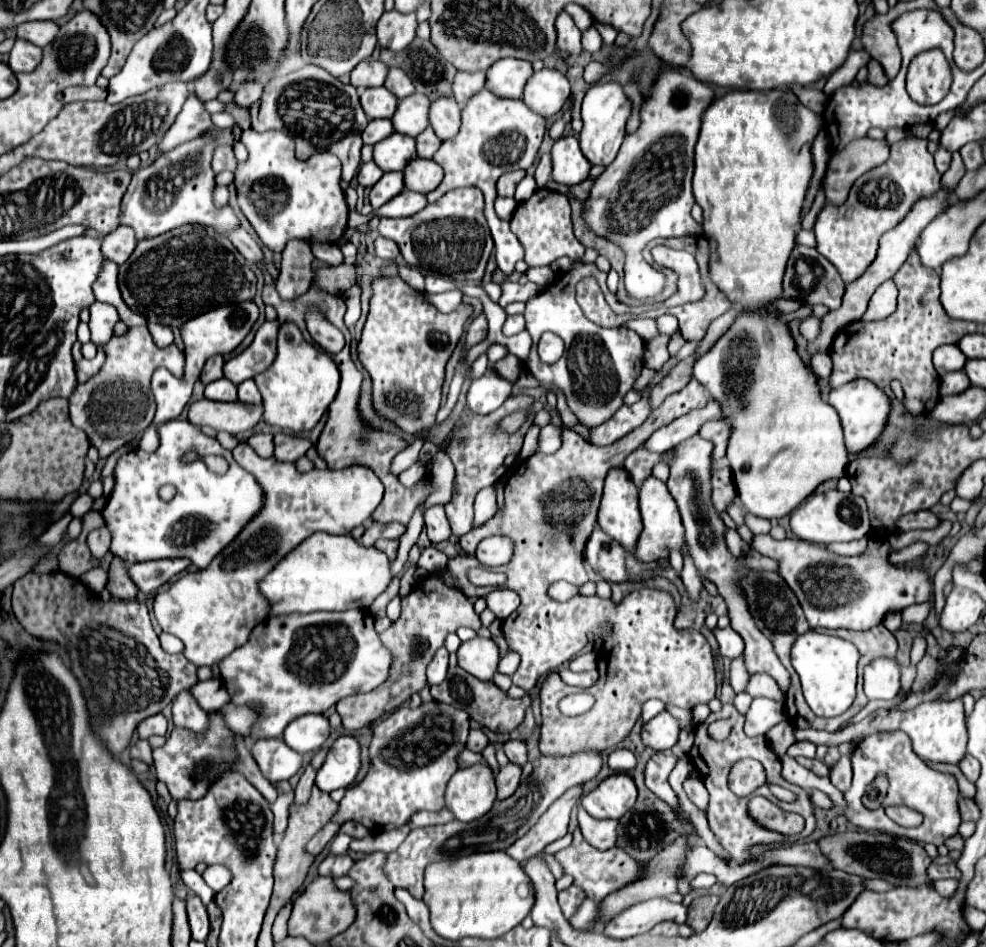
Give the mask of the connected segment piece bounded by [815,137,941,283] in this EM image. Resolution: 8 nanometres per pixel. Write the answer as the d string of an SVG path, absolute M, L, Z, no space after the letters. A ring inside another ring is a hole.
M907 137L891 145L891 157L861 175L843 205L825 203L815 221L817 251L827 257L839 271L845 283L859 279L877 255L879 237L893 229L911 211L913 203L923 197L933 197L941 187L941 175L933 165L933 155L927 151L927 141Z

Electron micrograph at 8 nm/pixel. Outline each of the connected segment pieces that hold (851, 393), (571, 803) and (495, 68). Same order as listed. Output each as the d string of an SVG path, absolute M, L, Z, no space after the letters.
M855 379L839 389L833 389L829 393L827 401L837 409L839 417L841 417L841 425L845 431L845 445L851 455L859 455L879 441L879 437L887 425L889 411L891 411L891 399L885 391L881 391L877 385L873 385L865 379Z
M573 787L573 791L567 791L561 799L557 799L557 803L553 803L553 807L549 807L549 811L545 811L545 815L541 815L541 819L527 831L527 835L517 839L517 843L509 847L507 853L515 861L523 863L523 859L541 853L551 841L561 839L567 833L569 817L579 797L581 797L581 787Z
M505 57L505 59L495 61L487 69L485 89L489 89L497 97L521 99L523 87L531 75L533 75L533 69L531 69L529 61Z

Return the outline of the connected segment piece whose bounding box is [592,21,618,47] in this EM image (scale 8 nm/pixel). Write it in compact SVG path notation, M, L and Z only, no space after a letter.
M594 21L592 25L599 31L603 43L609 47L613 46L618 34L616 33L617 31L610 25L601 24L596 21Z

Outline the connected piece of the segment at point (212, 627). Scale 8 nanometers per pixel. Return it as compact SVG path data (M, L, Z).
M245 441L233 449L235 461L255 475L257 483L263 489L263 507L259 513L241 529L241 533L209 563L209 567L193 571L183 575L179 581L175 581L167 591L159 591L153 601L153 615L161 631L171 633L179 637L185 643L185 657L197 665L197 667L211 667L217 665L221 659L225 659L233 649L247 643L249 633L255 625L265 621L271 611L271 603L267 597L259 591L259 583L263 577L273 571L273 567L299 543L303 543L309 535L317 531L345 535L351 533L353 527L363 525L367 519L371 519L371 513L377 509L377 505L383 499L383 483L377 479L377 475L361 465L353 465L347 469L311 469L307 473L299 473L293 463L281 463L273 457L263 459L259 457Z

